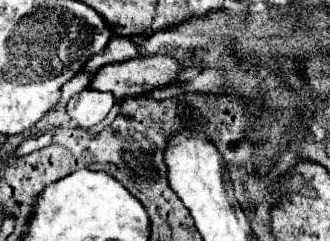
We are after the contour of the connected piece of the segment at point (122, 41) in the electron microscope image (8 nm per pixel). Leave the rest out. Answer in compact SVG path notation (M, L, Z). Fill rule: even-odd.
M115 37L109 41L109 45L101 53L95 53L93 57L89 57L89 61L87 61L85 69L81 69L81 73L95 73L101 65L127 61L133 57L137 57L137 45L131 39Z

